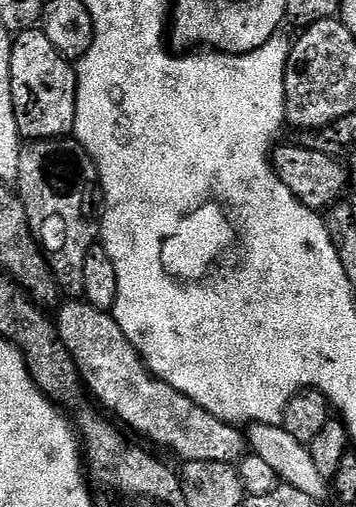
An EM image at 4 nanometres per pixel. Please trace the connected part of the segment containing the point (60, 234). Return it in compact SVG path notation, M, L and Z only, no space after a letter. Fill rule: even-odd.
M75 138L38 139L29 142L20 153L18 194L24 202L30 229L36 234L40 250L58 281L61 292L68 297L80 297L86 285L86 253L97 246L100 237L100 220L104 206L104 192L100 189L100 174L86 149Z

